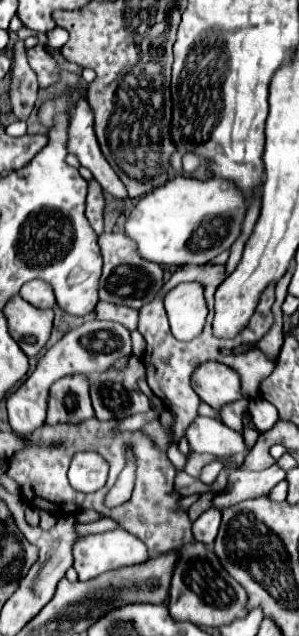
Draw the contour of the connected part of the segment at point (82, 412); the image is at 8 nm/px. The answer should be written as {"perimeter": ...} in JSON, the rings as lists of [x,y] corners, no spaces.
{"perimeter":[[[86,374],[64,376],[52,384],[46,424],[78,424],[82,420],[88,420],[90,416],[94,416],[94,410],[90,404]]]}

